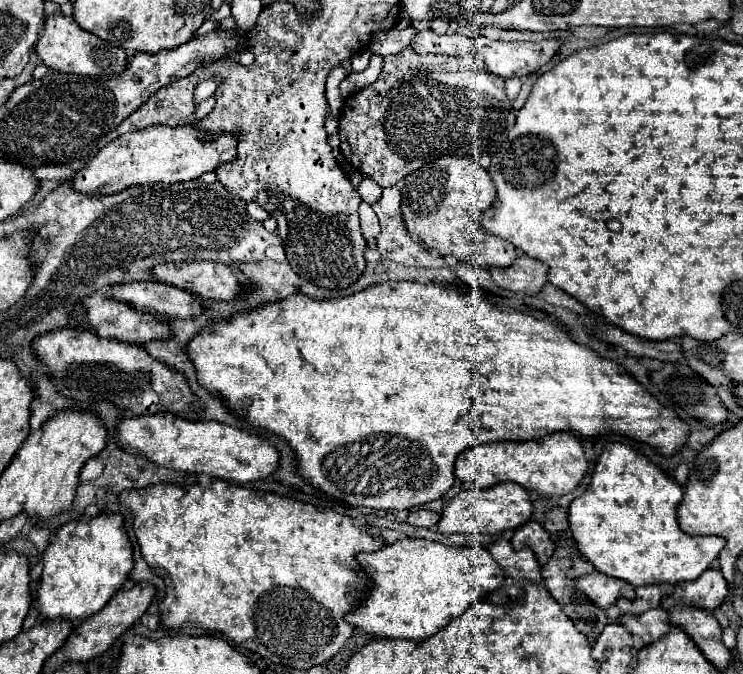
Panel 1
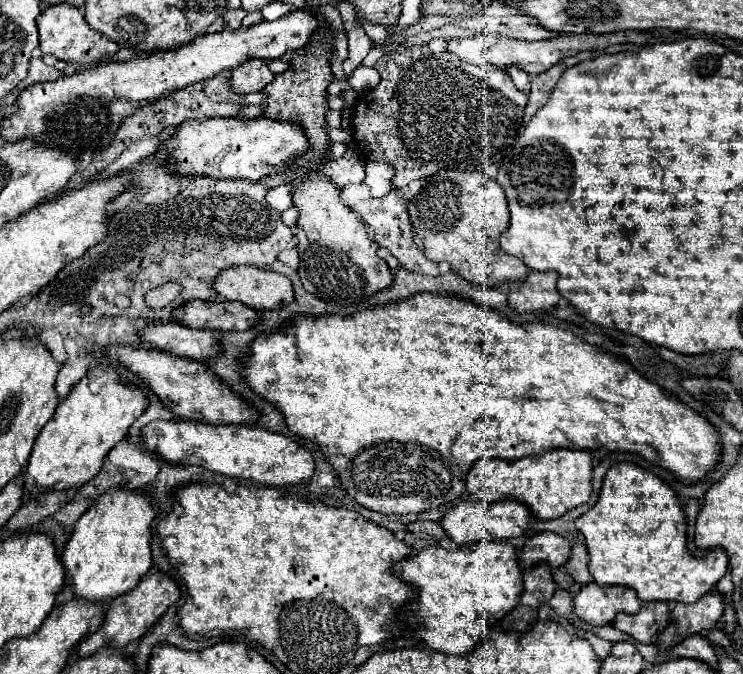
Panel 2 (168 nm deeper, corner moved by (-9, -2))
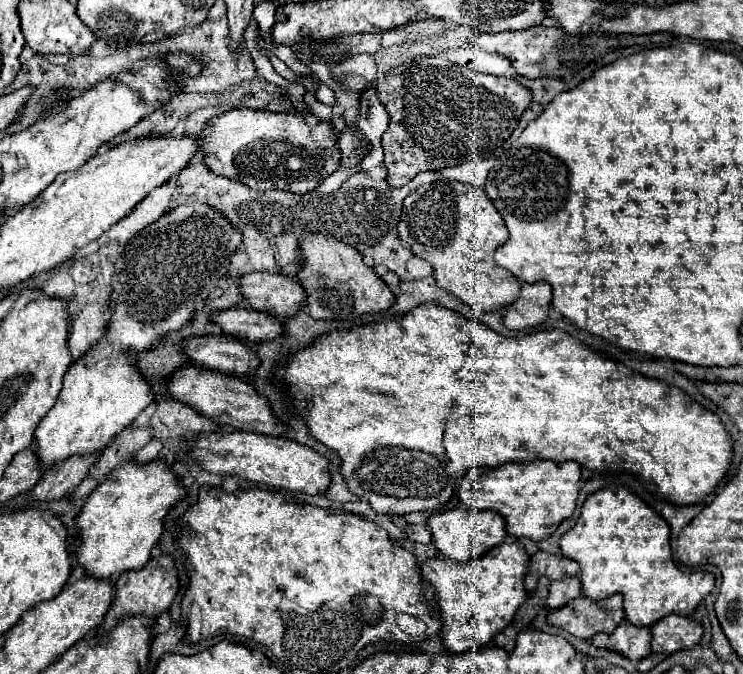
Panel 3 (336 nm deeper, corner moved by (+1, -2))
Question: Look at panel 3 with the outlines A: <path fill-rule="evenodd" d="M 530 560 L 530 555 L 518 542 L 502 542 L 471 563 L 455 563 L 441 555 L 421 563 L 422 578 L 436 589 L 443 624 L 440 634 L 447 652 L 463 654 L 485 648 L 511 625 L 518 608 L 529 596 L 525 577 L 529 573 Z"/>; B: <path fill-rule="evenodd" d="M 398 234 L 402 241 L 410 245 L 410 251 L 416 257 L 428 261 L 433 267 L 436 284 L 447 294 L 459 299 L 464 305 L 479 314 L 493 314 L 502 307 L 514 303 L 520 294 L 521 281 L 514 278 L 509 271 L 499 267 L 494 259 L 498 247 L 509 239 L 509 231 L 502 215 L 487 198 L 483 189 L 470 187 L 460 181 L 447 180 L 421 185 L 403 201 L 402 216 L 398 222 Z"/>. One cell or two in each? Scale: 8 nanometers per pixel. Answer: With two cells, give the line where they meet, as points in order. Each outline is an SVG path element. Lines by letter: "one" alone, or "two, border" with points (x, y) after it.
A: one
B: one

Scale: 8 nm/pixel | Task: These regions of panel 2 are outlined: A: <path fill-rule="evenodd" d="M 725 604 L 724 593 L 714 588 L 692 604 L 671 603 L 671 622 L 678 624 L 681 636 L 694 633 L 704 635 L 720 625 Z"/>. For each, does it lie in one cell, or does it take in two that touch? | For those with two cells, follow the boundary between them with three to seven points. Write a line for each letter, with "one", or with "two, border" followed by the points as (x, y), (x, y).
A: one

